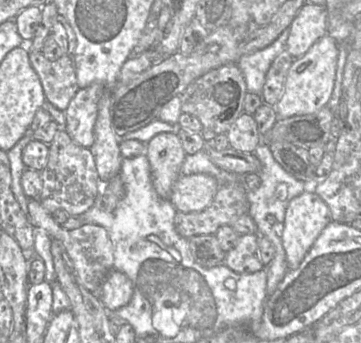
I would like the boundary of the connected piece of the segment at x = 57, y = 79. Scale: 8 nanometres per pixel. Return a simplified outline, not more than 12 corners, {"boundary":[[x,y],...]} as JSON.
{"boundary":[[73,57],[29,60],[46,100],[65,111],[79,90]]}

